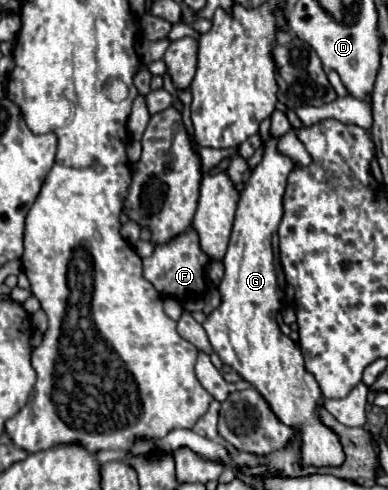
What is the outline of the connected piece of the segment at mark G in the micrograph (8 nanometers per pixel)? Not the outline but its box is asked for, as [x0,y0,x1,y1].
[203,120,345,468]

